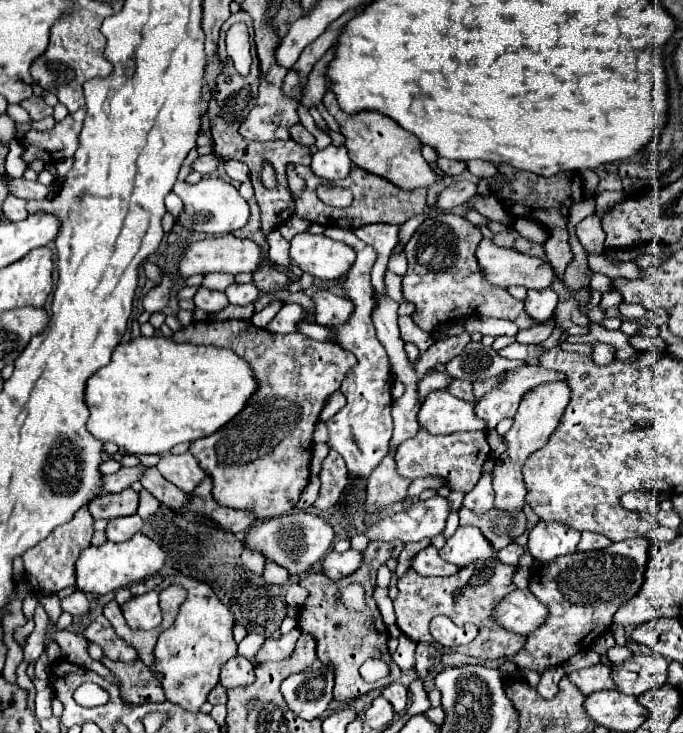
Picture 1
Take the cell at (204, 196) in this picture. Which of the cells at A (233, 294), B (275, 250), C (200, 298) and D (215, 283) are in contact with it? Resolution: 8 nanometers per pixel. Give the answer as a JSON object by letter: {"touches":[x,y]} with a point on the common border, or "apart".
{"A":"apart","B":"apart","C":"apart","D":"apart"}

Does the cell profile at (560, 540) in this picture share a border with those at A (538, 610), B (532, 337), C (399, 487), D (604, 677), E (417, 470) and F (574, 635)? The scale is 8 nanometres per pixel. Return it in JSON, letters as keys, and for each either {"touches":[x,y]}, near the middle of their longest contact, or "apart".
{"A":"apart","B":"apart","C":"apart","D":"apart","E":"apart","F":{"touches":[560,556]}}

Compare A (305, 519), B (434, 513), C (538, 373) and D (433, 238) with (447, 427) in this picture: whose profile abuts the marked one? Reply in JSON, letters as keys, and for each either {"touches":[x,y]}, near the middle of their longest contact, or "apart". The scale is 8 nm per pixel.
{"A":"apart","B":"apart","C":{"touches":[478,416]},"D":"apart"}

